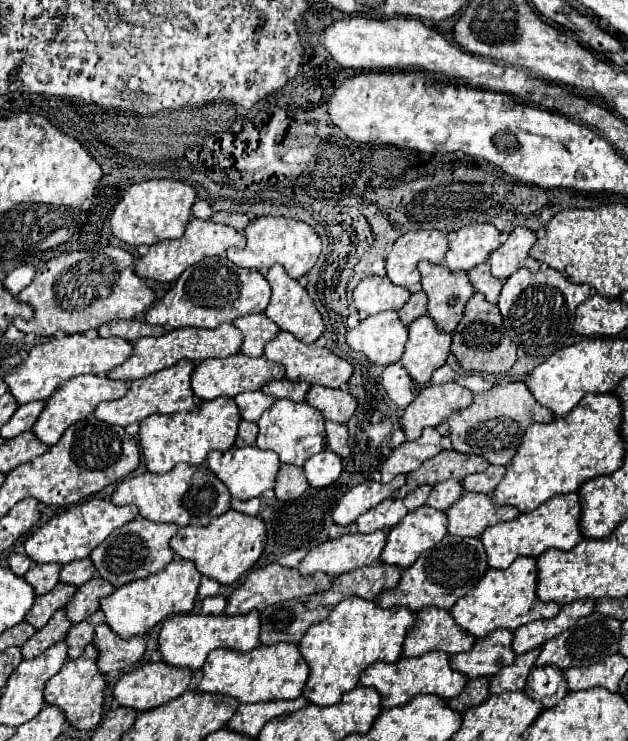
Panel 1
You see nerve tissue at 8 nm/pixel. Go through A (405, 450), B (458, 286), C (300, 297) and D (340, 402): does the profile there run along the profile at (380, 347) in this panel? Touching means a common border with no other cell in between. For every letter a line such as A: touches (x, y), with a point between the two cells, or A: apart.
A: apart
B: apart
C: apart
D: apart

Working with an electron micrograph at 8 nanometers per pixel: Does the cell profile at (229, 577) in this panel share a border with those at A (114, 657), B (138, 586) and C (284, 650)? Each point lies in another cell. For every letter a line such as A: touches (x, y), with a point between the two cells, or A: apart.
A: apart
B: touches (191, 562)
C: apart

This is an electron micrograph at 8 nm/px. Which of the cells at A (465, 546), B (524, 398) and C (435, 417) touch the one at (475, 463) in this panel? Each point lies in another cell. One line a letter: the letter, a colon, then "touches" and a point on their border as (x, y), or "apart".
A: apart
B: touches (472, 454)
C: apart

